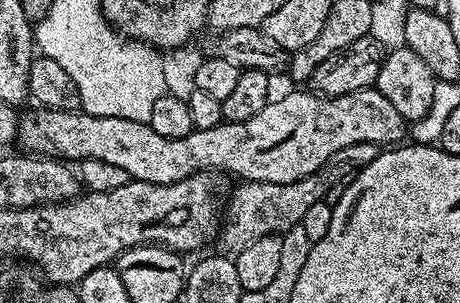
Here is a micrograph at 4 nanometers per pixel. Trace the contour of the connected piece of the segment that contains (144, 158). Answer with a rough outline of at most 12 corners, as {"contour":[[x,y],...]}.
{"contour":[[292,89],[186,137],[82,109],[25,110],[18,143],[166,185],[293,183],[346,145],[396,145],[375,89]]}

